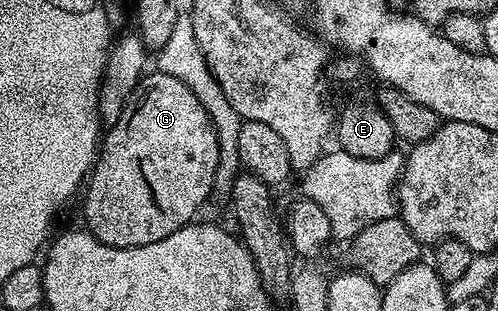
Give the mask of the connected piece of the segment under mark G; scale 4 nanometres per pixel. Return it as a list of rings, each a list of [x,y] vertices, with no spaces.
[[[157,71],[147,72],[136,87],[136,91],[128,99],[128,103],[124,107],[120,119],[116,119],[116,123],[109,126],[101,138],[94,168],[90,170],[88,180],[84,185],[86,202],[82,205],[82,213],[86,216],[86,222],[84,222],[85,228],[100,243],[104,243],[108,247],[120,247],[121,249],[144,247],[148,243],[156,243],[160,239],[168,239],[168,235],[172,235],[177,229],[182,229],[185,225],[191,224],[197,218],[194,216],[197,215],[198,208],[205,203],[209,196],[211,197],[214,190],[214,176],[216,175],[217,162],[218,140],[216,139],[216,131],[212,127],[208,111],[204,111],[200,99],[196,99],[196,95],[192,95],[192,91],[188,91],[188,87],[184,87],[184,83],[180,83],[180,79],[176,79],[167,73],[159,73]]]

